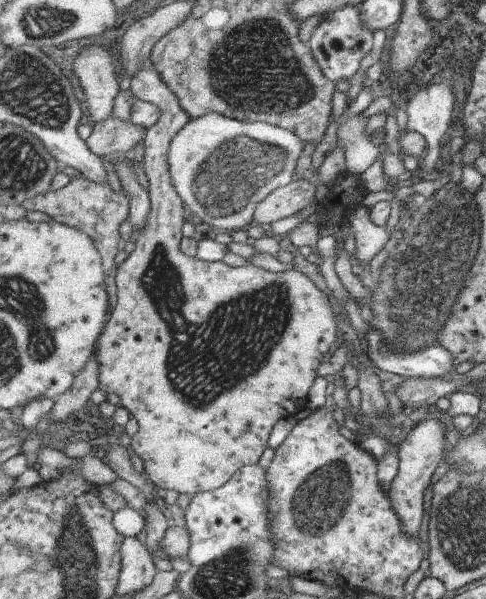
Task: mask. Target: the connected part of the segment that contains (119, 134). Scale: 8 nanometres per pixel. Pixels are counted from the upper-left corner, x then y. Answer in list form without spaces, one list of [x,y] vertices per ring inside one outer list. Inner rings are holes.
[[[111,117],[93,126],[92,135],[86,140],[88,147],[101,158],[132,154],[141,140],[145,142],[149,129],[133,122]]]

